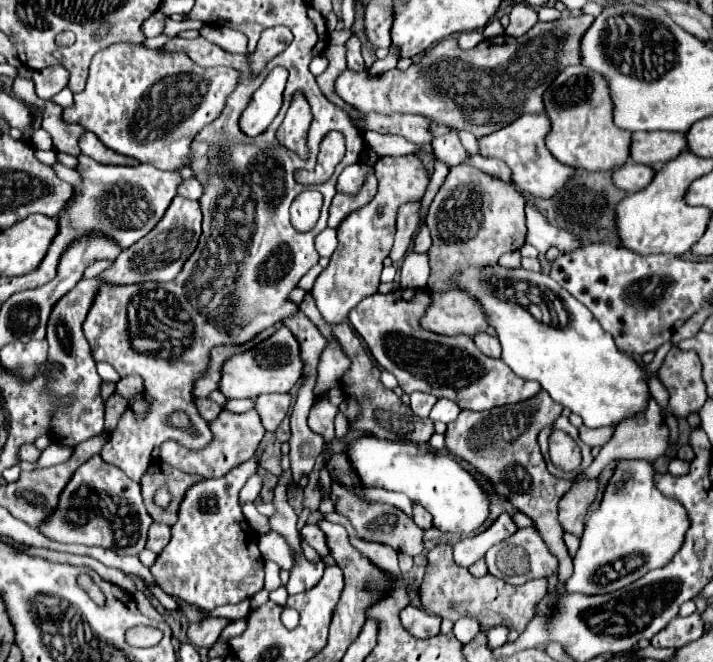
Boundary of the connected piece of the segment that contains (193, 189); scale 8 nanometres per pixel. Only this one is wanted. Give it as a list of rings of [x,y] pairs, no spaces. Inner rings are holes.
[[[196,178],[182,180],[182,184],[178,188],[178,194],[184,196],[184,198],[188,198],[188,200],[198,200],[202,196],[202,184]]]

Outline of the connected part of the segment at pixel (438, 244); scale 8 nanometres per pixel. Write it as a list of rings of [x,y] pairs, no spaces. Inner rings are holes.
[[[468,164],[452,166],[426,218],[432,232],[432,246],[428,250],[432,268],[430,288],[452,290],[454,286],[448,284],[448,276],[458,268],[468,268],[472,264],[482,268],[498,262],[504,252],[520,250],[526,238],[524,206],[524,196],[500,178],[484,174]]]

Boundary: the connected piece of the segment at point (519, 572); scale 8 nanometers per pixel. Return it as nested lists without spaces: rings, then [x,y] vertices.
[[[520,528],[516,530],[508,540],[502,540],[500,544],[492,546],[486,556],[486,566],[488,566],[488,572],[512,586],[520,586],[520,584],[526,584],[528,580],[534,580],[534,578],[544,578],[544,576],[550,576],[552,572],[558,570],[558,560],[556,556],[552,556],[546,548],[546,544],[542,542],[540,534],[536,532],[536,528]]]

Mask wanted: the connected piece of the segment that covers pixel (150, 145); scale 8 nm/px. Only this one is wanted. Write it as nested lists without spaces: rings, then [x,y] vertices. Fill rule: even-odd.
[[[114,44],[92,58],[86,88],[80,94],[74,94],[74,104],[64,108],[62,118],[64,122],[80,124],[94,132],[104,146],[118,154],[132,156],[144,164],[154,164],[160,170],[178,170],[188,166],[194,134],[220,114],[236,84],[238,72],[226,66],[200,68],[186,54],[160,54],[158,50],[148,50],[142,44]]]

